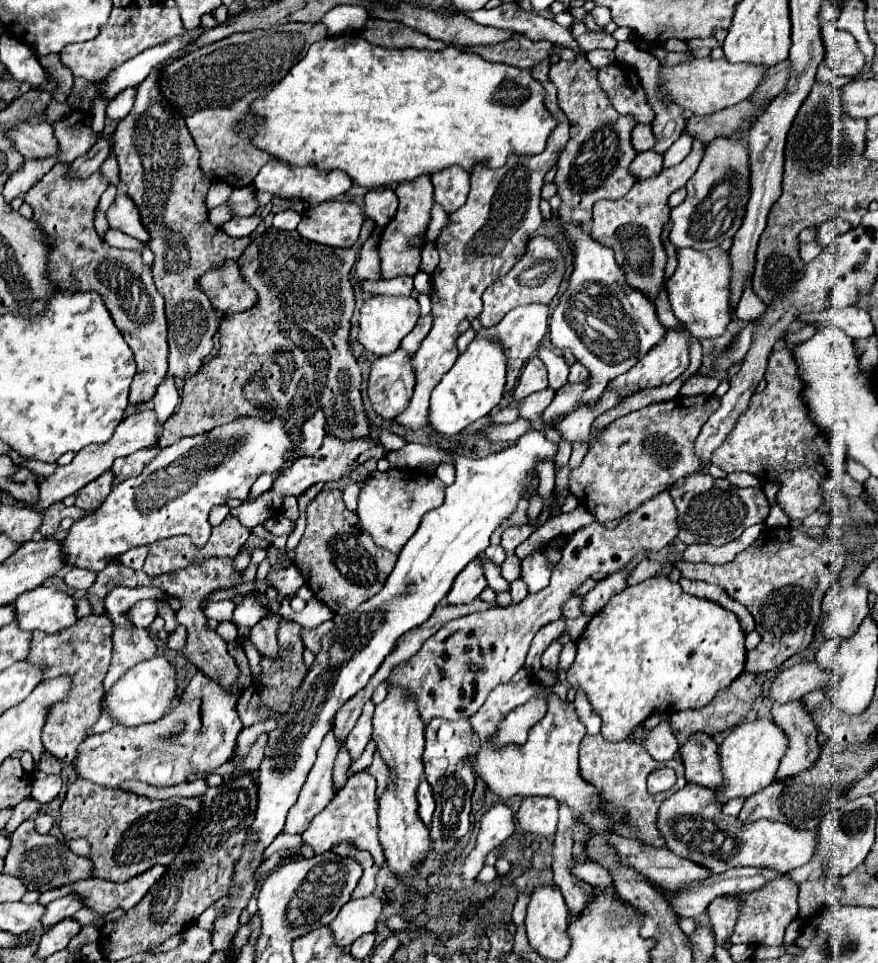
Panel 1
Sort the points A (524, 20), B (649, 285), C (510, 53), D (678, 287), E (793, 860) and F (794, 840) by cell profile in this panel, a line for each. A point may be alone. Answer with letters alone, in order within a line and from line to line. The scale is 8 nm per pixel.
A
B
C
D
E F

